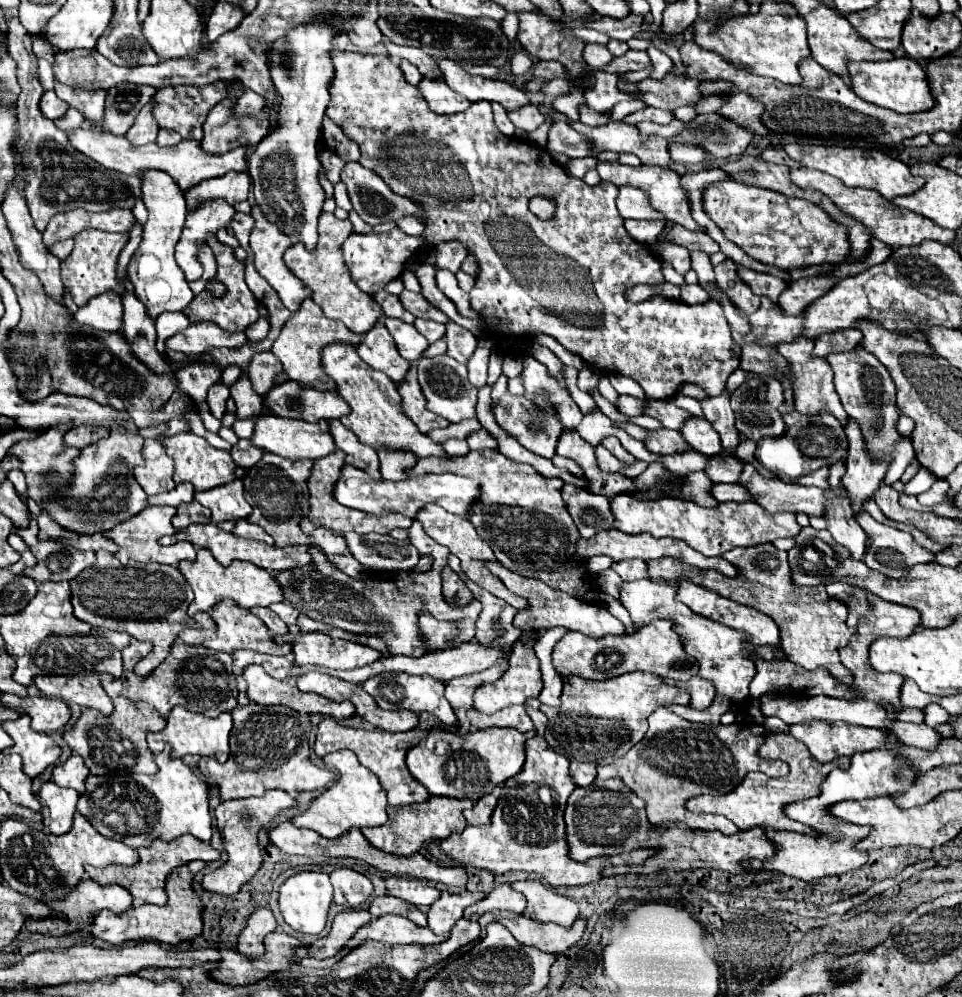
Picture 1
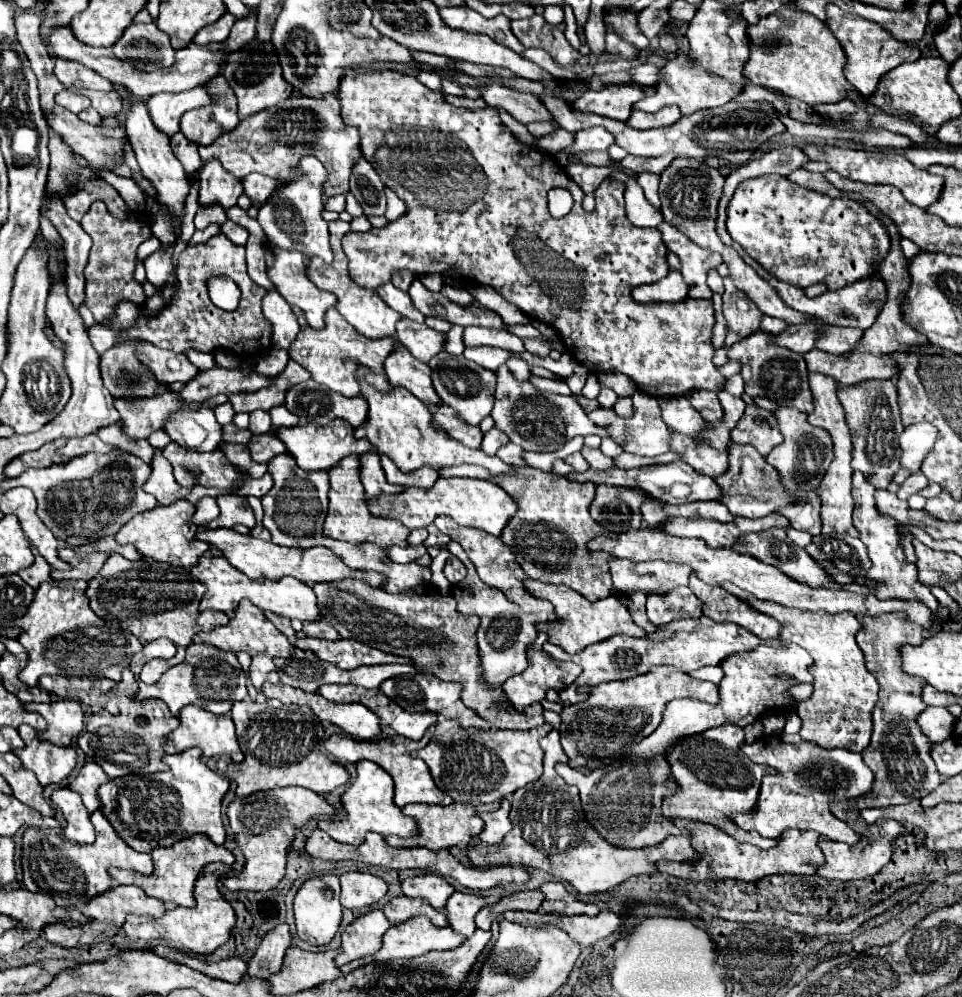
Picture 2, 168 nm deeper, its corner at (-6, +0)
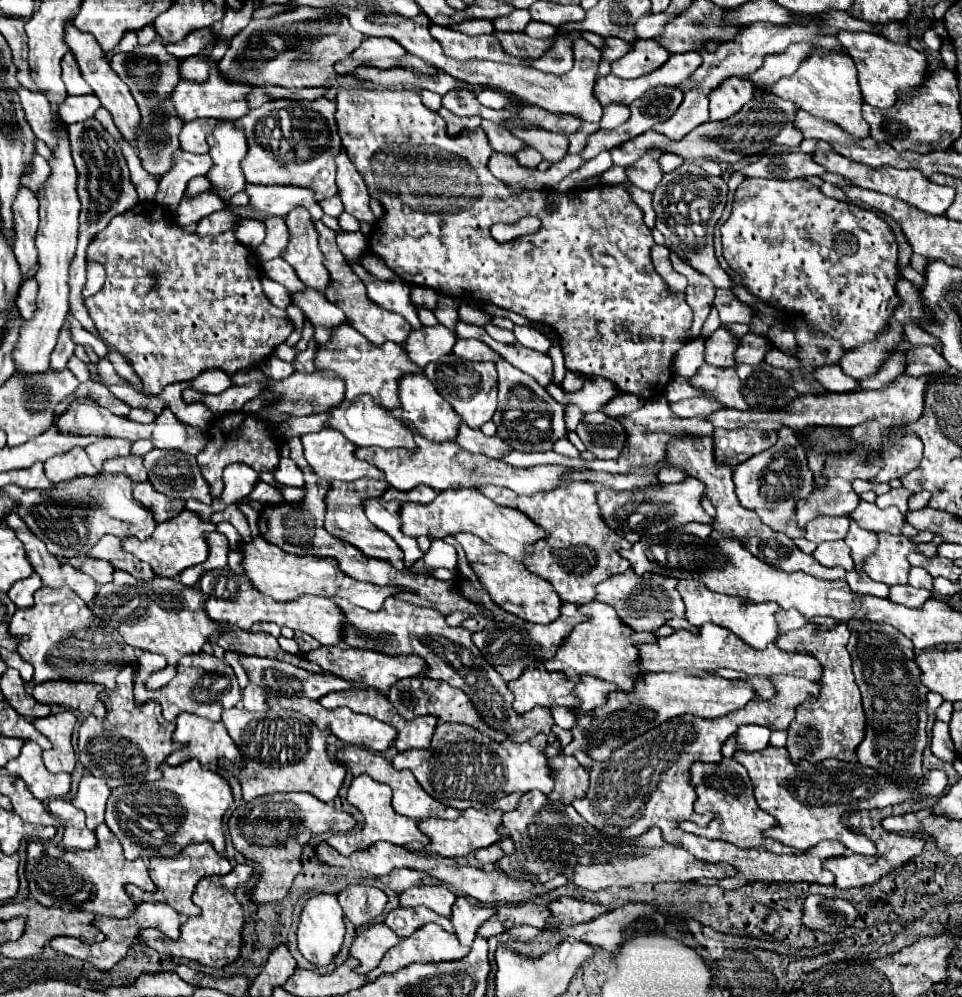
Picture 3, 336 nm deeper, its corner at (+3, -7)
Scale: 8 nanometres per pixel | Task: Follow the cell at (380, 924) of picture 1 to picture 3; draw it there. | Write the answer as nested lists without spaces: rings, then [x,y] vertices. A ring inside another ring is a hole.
[[[426,923],[416,929],[410,937],[400,939],[400,943],[386,951],[380,965],[366,975],[368,981],[382,973],[398,971],[410,963],[438,963],[454,961],[466,957],[470,947],[462,947],[452,933],[446,933],[434,923]]]

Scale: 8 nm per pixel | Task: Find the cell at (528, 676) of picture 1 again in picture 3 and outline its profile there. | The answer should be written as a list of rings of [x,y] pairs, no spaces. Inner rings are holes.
[[[526,669],[522,673],[522,677],[518,677],[516,681],[508,683],[508,689],[514,693],[514,711],[518,715],[530,711],[534,705],[542,705],[542,707],[554,707],[554,705],[562,705],[562,707],[570,707],[576,709],[578,707],[578,699],[574,697],[574,685],[572,681],[560,673],[560,671],[546,671],[546,669]]]

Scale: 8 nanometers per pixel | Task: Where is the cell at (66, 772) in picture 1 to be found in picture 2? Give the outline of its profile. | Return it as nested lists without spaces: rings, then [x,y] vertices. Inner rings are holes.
[[[89,760],[89,762],[81,768],[79,776],[71,782],[69,788],[83,798],[85,808],[87,808],[87,812],[91,814],[91,812],[95,812],[95,810],[101,808],[101,800],[99,800],[99,796],[97,796],[97,790],[99,790],[99,786],[105,784],[107,780],[109,780],[109,778],[107,778],[107,774],[101,770],[101,766],[99,766],[97,762]]]

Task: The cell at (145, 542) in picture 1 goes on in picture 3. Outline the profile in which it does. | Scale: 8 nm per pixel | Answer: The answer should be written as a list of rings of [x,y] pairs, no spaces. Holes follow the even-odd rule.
[[[184,509],[182,513],[178,513],[178,517],[174,517],[170,521],[164,521],[164,523],[158,523],[156,531],[144,541],[140,541],[136,537],[122,539],[122,549],[128,551],[128,553],[134,553],[140,561],[146,561],[156,575],[160,575],[160,577],[176,577],[184,569],[206,561],[208,545],[206,545],[206,537],[204,535],[208,531],[216,531],[216,527],[212,523],[202,521],[196,513]]]

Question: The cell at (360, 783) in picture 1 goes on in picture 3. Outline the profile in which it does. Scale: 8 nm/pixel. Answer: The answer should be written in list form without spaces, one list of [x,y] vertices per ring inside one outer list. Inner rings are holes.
[[[358,775],[352,779],[350,789],[348,789],[348,803],[352,803],[356,809],[362,811],[364,815],[364,827],[362,831],[356,833],[340,833],[340,835],[332,835],[326,843],[332,845],[338,853],[342,855],[350,855],[358,849],[366,849],[368,845],[376,843],[376,841],[388,841],[394,845],[406,845],[410,841],[420,841],[422,845],[426,845],[426,835],[422,835],[422,831],[416,827],[416,821],[404,815],[398,815],[392,805],[390,805],[390,787],[384,783],[378,783],[374,779],[370,779],[368,775]]]

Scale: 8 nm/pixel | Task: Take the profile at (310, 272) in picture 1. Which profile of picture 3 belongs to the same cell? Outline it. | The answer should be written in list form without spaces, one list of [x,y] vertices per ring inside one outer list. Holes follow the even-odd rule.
[[[316,221],[316,231],[320,235],[320,247],[326,251],[326,269],[330,273],[330,285],[326,287],[324,295],[330,303],[336,303],[346,319],[348,325],[352,325],[358,333],[362,333],[372,345],[382,345],[386,341],[394,341],[394,343],[402,343],[406,339],[406,333],[410,331],[410,325],[406,319],[402,319],[396,313],[386,313],[384,309],[378,309],[378,305],[374,305],[368,297],[366,297],[366,289],[362,285],[362,281],[356,277],[356,273],[350,269],[348,261],[342,257],[342,253],[338,253],[338,247],[334,245],[334,231],[330,227],[326,227],[322,221]]]

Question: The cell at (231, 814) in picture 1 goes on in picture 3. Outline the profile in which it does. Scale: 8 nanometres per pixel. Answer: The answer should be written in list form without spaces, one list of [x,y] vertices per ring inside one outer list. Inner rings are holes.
[[[310,793],[262,795],[250,803],[244,803],[242,807],[236,807],[232,817],[228,819],[228,831],[234,849],[260,869],[260,879],[252,887],[250,899],[256,903],[282,901],[288,895],[294,877],[300,873],[300,855],[304,843],[308,843],[312,835],[320,835],[326,831],[344,833],[354,825],[356,821],[348,813],[318,801]]]

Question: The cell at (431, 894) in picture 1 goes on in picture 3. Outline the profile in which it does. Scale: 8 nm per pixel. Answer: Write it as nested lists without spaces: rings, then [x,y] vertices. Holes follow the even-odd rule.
[[[412,887],[400,893],[402,907],[426,905],[442,917],[450,917],[450,907],[456,901],[456,895],[448,887]]]

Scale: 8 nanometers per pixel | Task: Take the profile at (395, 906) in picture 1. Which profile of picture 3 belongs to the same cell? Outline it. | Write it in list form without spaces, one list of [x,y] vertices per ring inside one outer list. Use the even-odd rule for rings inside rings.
[[[398,907],[394,911],[390,911],[384,919],[384,923],[398,935],[398,937],[408,937],[414,929],[422,927],[424,923],[436,923],[440,925],[444,931],[454,933],[450,919],[446,917],[438,917],[438,913],[434,913],[432,909],[426,907]]]

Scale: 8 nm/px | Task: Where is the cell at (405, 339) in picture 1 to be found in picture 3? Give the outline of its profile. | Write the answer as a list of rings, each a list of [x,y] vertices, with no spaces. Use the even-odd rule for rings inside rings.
[[[444,325],[422,327],[418,331],[408,333],[404,341],[404,349],[410,361],[422,369],[424,365],[448,355],[454,347],[454,341],[456,341],[456,335]]]

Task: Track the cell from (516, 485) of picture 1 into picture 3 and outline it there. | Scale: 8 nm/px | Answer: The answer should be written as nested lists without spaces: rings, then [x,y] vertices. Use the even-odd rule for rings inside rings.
[[[570,481],[552,491],[534,495],[516,495],[510,489],[494,485],[484,485],[478,489],[494,503],[522,511],[530,521],[546,531],[546,537],[534,543],[532,553],[528,553],[522,563],[534,575],[550,581],[562,601],[578,605],[590,603],[596,597],[596,585],[600,581],[630,569],[630,563],[618,553],[620,537],[598,517],[596,491],[592,483]]]

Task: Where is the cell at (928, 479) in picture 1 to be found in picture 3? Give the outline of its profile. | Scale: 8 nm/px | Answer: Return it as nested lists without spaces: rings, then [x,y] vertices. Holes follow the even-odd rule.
[[[904,487],[892,489],[892,491],[884,493],[884,495],[880,495],[880,497],[876,499],[876,505],[878,505],[878,507],[896,505],[902,513],[906,513],[906,511],[908,511],[908,497],[910,497],[910,495],[912,495],[912,493],[910,493],[908,489],[904,489]]]

